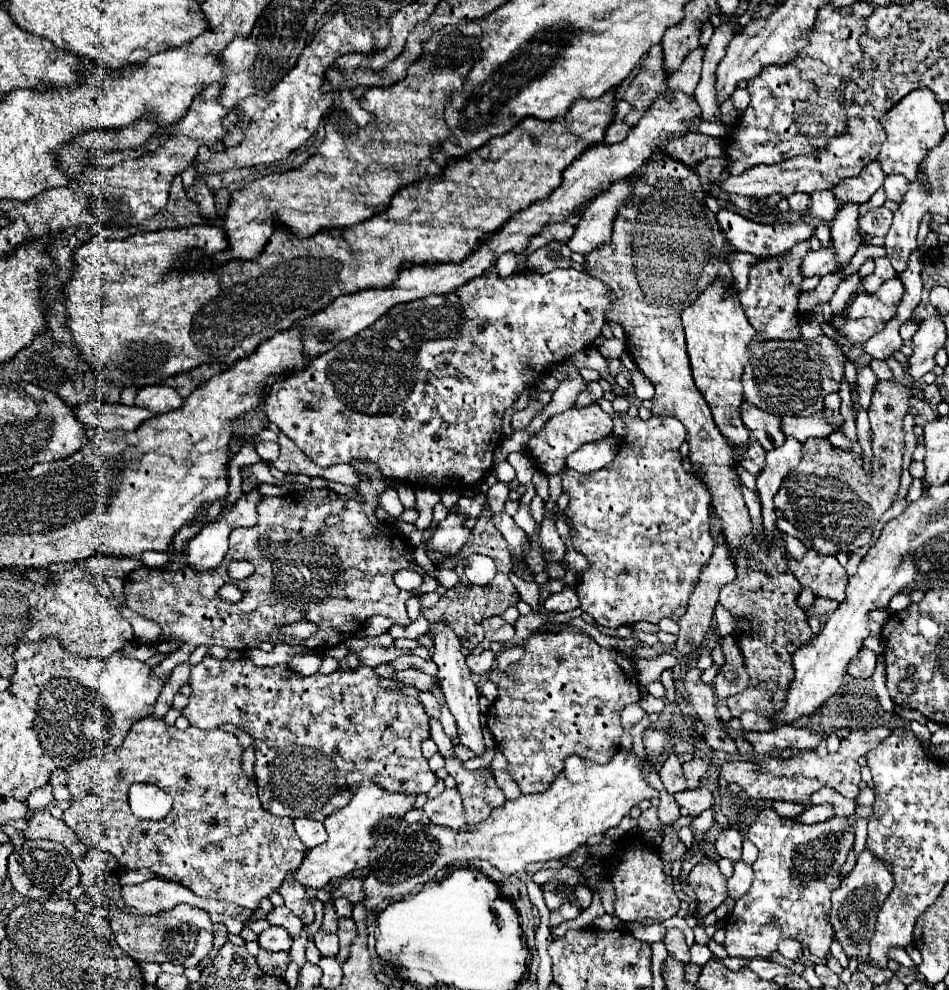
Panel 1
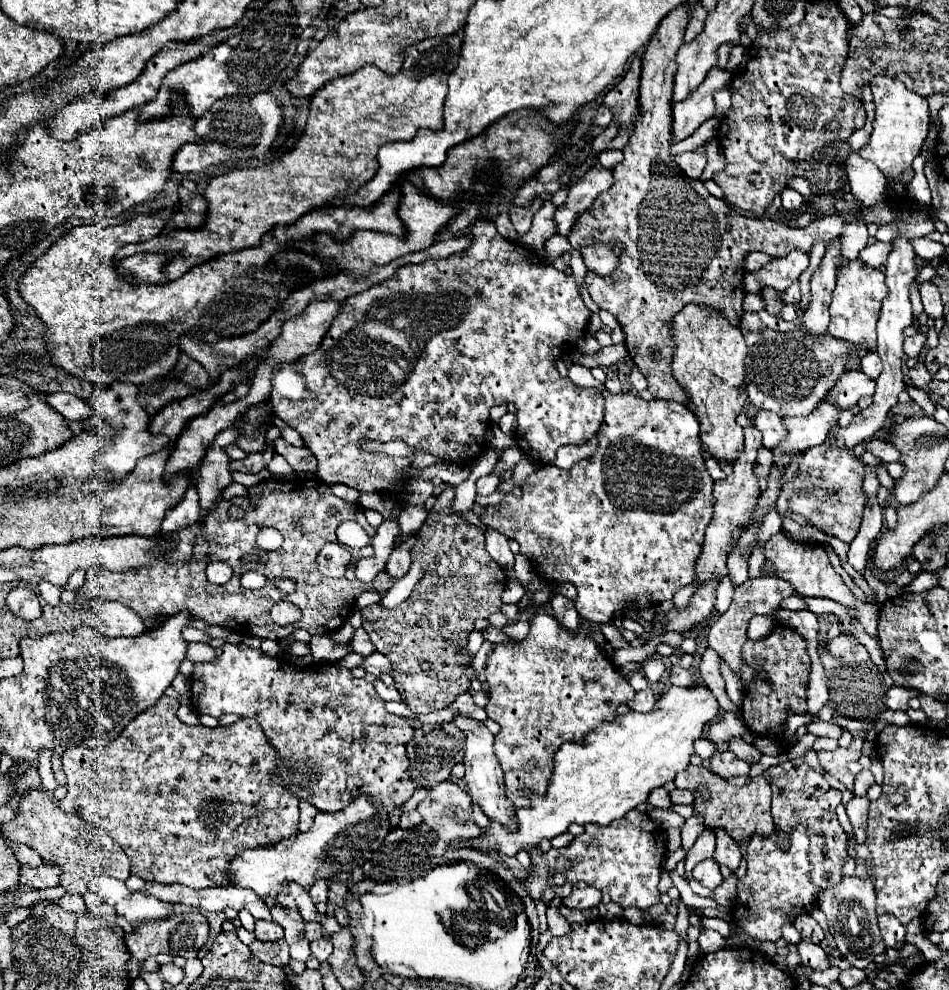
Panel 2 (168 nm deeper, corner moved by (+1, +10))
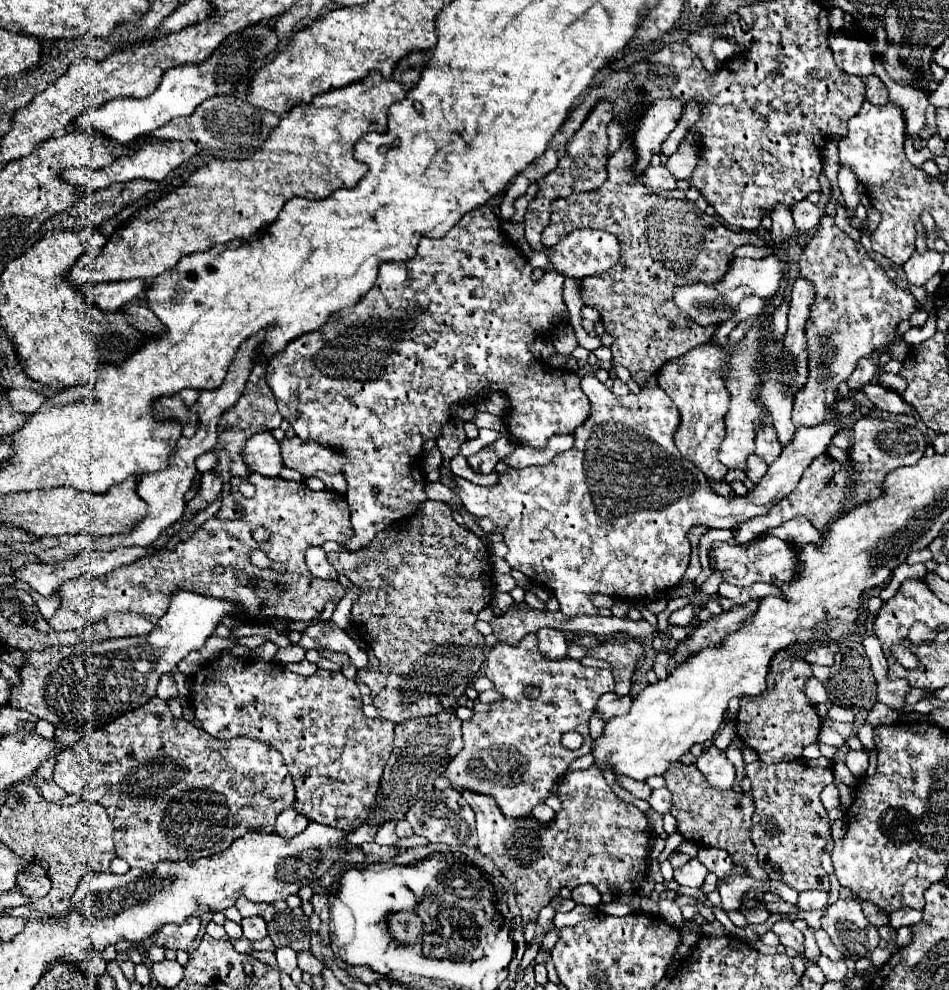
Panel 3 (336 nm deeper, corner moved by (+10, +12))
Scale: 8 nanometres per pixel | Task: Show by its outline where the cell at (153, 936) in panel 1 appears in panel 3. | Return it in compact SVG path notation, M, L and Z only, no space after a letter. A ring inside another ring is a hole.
M193 916L193 918L187 918L187 922L183 922L181 926L177 926L177 924L163 926L153 936L153 942L157 946L171 948L171 950L189 950L197 932L199 932L199 928L201 928L201 922L199 922L197 916Z

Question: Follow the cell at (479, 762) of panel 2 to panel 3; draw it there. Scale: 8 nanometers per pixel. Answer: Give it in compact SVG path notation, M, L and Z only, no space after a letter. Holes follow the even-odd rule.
M591 766L591 768L587 768L587 770L573 770L573 772L567 772L567 774L563 776L563 780L557 784L557 796L559 796L559 800L561 800L561 810L555 812L553 820L547 822L547 824L541 824L541 822L537 822L535 818L517 818L517 820L505 818L505 816L501 814L501 810L497 808L497 802L495 802L491 796L481 796L481 794L475 794L475 792L461 792L461 794L463 794L463 798L469 802L469 806L473 808L473 812L475 812L475 816L477 816L477 834L479 834L479 846L477 846L477 848L479 848L485 856L489 856L489 858L495 862L495 866L501 870L501 874L513 884L515 898L517 898L517 906L519 906L521 918L523 918L523 930L525 930L531 922L537 922L539 910L541 910L543 906L547 906L547 902L551 902L551 900L559 894L559 888L563 888L563 886L567 886L567 888L573 890L573 888L579 886L579 884L591 882L593 886L597 886L597 890L599 890L601 894L603 894L603 892L635 892L635 890L639 888L643 876L645 876L645 870L647 870L647 844L649 844L649 822L647 822L645 814L643 814L639 808L635 808L633 804L627 804L627 802L623 802L623 800L619 800L619 798L615 796L615 792L611 790L611 786L605 782L603 774L601 774L595 766Z

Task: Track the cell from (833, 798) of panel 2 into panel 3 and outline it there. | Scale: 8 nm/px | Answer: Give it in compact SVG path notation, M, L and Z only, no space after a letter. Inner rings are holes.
M829 784L823 788L821 792L821 802L827 810L833 810L839 806L839 792L837 792L837 786L835 784Z

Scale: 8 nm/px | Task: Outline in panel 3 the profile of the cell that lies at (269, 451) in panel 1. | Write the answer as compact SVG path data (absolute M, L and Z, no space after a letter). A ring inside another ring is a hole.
M297 436L281 440L281 454L285 466L299 470L303 476L313 476L319 470L327 474L341 474L345 466L341 452L329 450L329 446L321 446L319 442L301 442Z

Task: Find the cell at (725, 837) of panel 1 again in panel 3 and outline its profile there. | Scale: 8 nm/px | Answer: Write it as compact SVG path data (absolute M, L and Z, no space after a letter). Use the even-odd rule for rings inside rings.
M701 846L697 858L703 862L703 866L713 872L719 880L731 876L733 872L733 861L727 851L718 848Z

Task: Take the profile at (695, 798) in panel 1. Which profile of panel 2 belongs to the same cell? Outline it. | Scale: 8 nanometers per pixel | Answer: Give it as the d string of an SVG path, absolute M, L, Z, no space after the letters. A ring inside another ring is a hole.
M672 790L670 798L674 804L692 804L694 802L694 794L690 790Z

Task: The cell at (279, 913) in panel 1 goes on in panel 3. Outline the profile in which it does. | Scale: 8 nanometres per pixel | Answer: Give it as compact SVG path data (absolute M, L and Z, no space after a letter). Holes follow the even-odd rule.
M279 948L275 950L277 956L277 966L281 972L291 974L297 968L297 952L293 948Z

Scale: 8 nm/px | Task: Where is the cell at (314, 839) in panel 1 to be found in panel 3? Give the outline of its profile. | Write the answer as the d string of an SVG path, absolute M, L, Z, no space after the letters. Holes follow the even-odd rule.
M289 808L277 816L275 832L283 834L283 838L293 838L295 834L303 832L307 828L307 824L309 824L309 820L303 814L297 814L293 808Z

